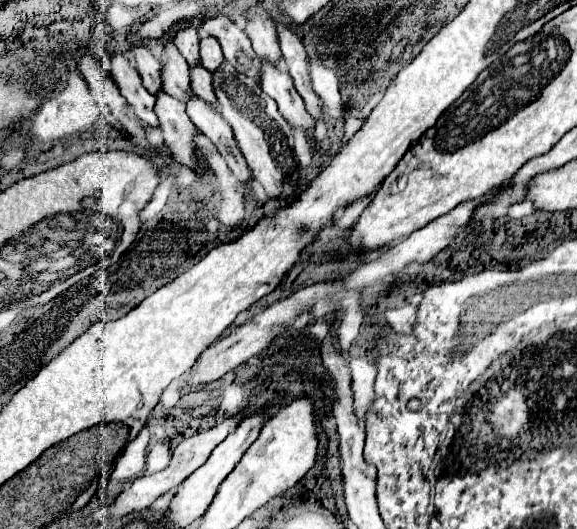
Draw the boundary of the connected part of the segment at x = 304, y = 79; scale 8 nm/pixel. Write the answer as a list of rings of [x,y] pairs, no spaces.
[[[283,24],[277,26],[277,32],[279,32],[285,68],[291,74],[297,92],[303,96],[309,114],[313,114],[315,120],[321,120],[323,118],[321,102],[319,102],[317,94],[311,90],[311,76],[309,76],[309,68],[307,68],[307,52],[305,52],[303,44],[299,42],[299,38],[289,28],[285,28]]]

